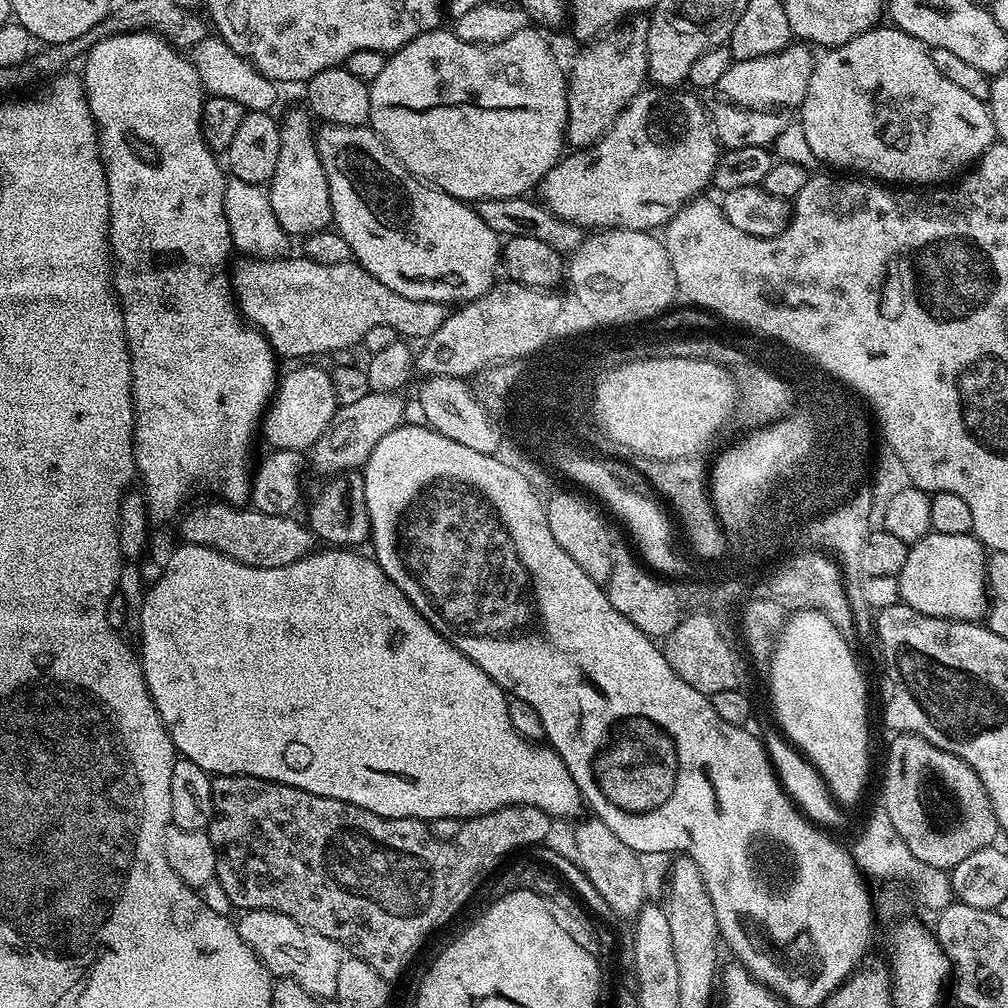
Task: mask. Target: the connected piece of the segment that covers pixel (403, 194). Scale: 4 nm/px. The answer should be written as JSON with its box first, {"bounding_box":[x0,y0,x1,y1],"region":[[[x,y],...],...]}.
{"bounding_box":[314,124,502,306],"region":[[[324,124],[315,129],[314,137],[318,158],[322,162],[322,170],[326,170],[326,182],[330,186],[335,231],[346,238],[352,260],[378,278],[382,286],[390,286],[394,294],[402,294],[402,298],[418,302],[463,306],[485,296],[497,283],[502,240],[494,230],[490,230],[490,226],[486,226],[486,222],[482,222],[482,218],[478,218],[471,203],[411,176],[371,127]]]}

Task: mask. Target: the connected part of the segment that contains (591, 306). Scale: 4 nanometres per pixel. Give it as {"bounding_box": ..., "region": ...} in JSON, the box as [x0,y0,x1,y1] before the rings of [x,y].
{"bounding_box":[566,228,678,328],"region":[[[625,228],[605,229],[588,237],[571,253],[566,274],[571,282],[572,294],[580,294],[584,306],[590,310],[592,316],[600,320],[608,320],[608,328],[618,328],[626,324],[634,324],[644,320],[651,321],[667,311],[678,296],[676,279],[670,266],[669,256],[665,252],[664,243],[654,238],[653,233],[626,230]]]}

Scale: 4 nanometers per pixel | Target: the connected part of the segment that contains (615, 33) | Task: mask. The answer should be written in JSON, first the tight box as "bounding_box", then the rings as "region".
{"bounding_box":[566,14,648,150],"region":[[[636,14],[631,18],[619,23],[615,28],[607,31],[602,36],[596,37],[591,41],[576,56],[576,61],[572,64],[572,72],[567,73],[566,79],[568,81],[568,130],[566,133],[566,140],[573,149],[579,150],[582,148],[589,148],[592,144],[596,144],[606,134],[606,130],[610,130],[610,126],[620,117],[622,110],[632,101],[635,96],[645,87],[648,80],[648,16],[644,14]]]}

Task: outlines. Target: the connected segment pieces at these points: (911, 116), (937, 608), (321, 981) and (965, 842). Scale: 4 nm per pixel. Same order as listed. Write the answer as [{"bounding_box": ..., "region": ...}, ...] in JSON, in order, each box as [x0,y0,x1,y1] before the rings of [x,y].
[{"bounding_box":[798,26,997,186],"region":[[[875,26],[868,32],[858,34],[844,45],[829,47],[824,57],[817,59],[812,66],[810,86],[806,86],[806,98],[798,113],[798,121],[805,131],[815,159],[821,164],[829,164],[829,169],[839,170],[844,174],[855,174],[872,182],[883,182],[888,186],[944,186],[953,178],[959,177],[969,166],[975,165],[980,155],[997,139],[996,127],[992,121],[992,110],[985,101],[973,98],[966,90],[962,90],[954,82],[949,82],[934,66],[934,58],[928,47],[918,38],[906,34],[895,26]]]},{"bounding_box":[898,531,988,622],"region":[[[934,531],[929,532],[928,535],[919,540],[917,544],[913,544],[909,547],[906,566],[902,566],[898,579],[900,582],[901,601],[910,605],[911,608],[918,610],[922,614],[930,614],[934,618],[946,618],[947,620],[970,620],[973,622],[980,622],[985,619],[988,610],[988,570],[986,567],[986,549],[984,545],[971,534],[963,536],[962,534],[938,534]]]},{"bounding_box":[235,910,346,998],"region":[[[244,910],[239,913],[240,920],[235,921],[238,934],[246,946],[267,966],[273,977],[281,980],[293,980],[310,995],[319,998],[335,997],[338,990],[338,970],[346,955],[344,948],[334,938],[318,934],[286,914],[274,910]]]},{"bounding_box":[882,734,998,870],"region":[[[896,734],[888,748],[888,765],[884,768],[884,802],[882,808],[910,848],[910,853],[926,866],[951,870],[963,862],[974,850],[991,848],[997,843],[998,825],[990,798],[974,770],[962,758],[946,750],[938,750],[920,736]]]}]

